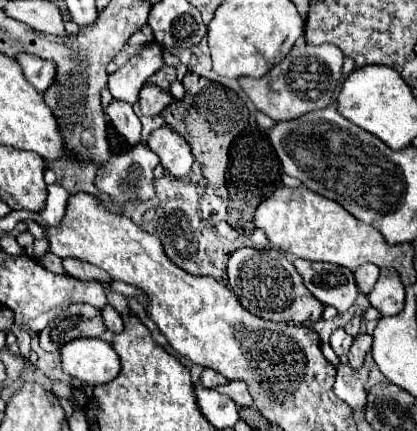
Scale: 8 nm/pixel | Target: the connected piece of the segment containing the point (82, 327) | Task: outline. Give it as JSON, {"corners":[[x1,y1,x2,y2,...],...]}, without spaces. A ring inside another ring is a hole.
{"corners":[[75,303,59,313,41,333,41,347,49,353,59,353,61,345,79,337,101,337,107,331,101,309,87,303]]}

